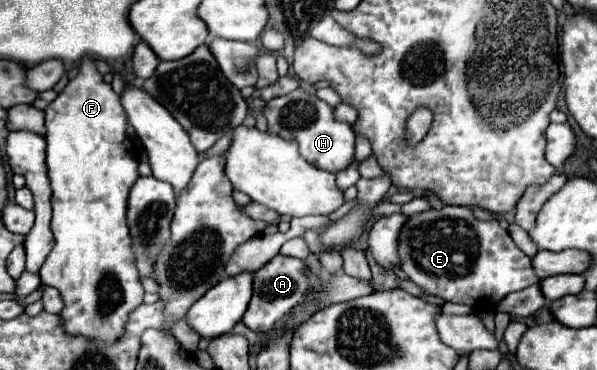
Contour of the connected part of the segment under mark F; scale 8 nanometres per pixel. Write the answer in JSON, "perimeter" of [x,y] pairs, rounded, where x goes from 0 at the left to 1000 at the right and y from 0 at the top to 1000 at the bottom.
{"perimeter":[[[139,157],[129,211],[75,292],[92,665],[65,730],[69,768],[102,789],[109,827],[99,854],[109,903],[176,930],[209,903],[216,849],[240,822],[243,795],[209,600],[213,530],[233,481],[233,432],[209,368],[209,335],[199,259],[173,222],[152,157]]]}

